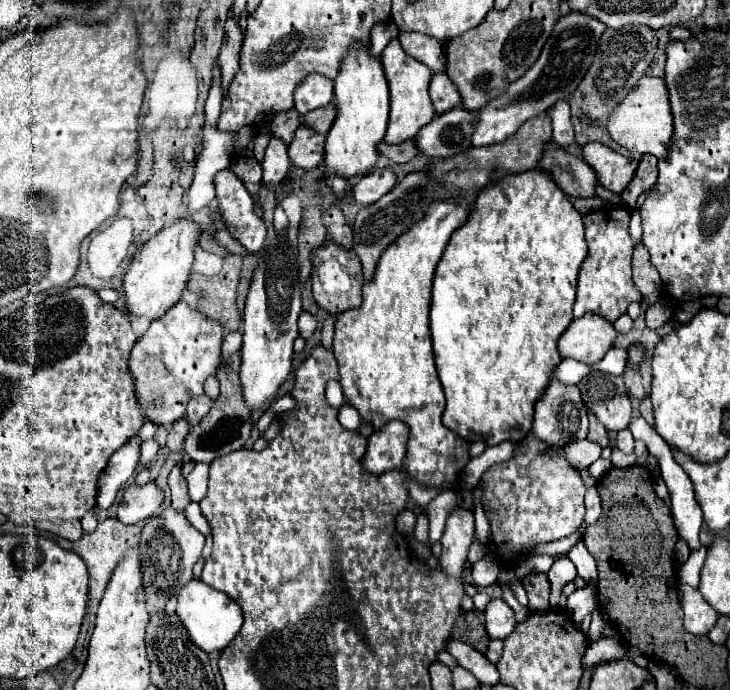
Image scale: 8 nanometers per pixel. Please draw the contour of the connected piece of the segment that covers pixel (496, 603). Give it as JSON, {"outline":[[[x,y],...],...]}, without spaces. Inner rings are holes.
{"outline":[[[491,600],[485,608],[485,628],[491,638],[505,640],[517,626],[515,612],[505,600]]]}

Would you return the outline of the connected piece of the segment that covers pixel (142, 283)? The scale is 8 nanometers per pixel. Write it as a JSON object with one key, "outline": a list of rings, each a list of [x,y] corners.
{"outline":[[[187,218],[175,222],[173,226],[163,228],[155,234],[141,252],[131,260],[131,266],[123,278],[123,300],[125,312],[133,318],[159,320],[171,306],[175,306],[185,290],[185,284],[191,274],[193,248],[197,246],[199,226]]]}

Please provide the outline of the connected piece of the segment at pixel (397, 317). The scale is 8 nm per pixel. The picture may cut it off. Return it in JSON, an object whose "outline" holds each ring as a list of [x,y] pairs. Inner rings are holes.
{"outline":[[[435,202],[427,210],[427,216],[419,220],[411,230],[391,244],[385,254],[379,258],[375,278],[363,286],[363,304],[355,310],[337,314],[335,318],[335,340],[333,356],[339,364],[339,384],[343,388],[347,404],[357,408],[363,416],[363,422],[371,424],[373,430],[381,430],[389,420],[401,420],[409,426],[409,442],[405,456],[405,474],[409,480],[415,480],[423,486],[441,488],[443,484],[459,486],[461,470],[471,460],[469,442],[459,434],[443,426],[441,414],[445,408],[445,394],[437,378],[431,332],[429,332],[429,306],[431,306],[431,284],[437,262],[449,242],[453,230],[457,230],[469,216],[469,204],[459,202]]]}

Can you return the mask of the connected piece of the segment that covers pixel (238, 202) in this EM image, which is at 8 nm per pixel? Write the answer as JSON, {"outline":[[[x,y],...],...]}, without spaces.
{"outline":[[[227,168],[217,172],[215,176],[217,188],[217,202],[223,212],[225,224],[229,226],[231,234],[249,250],[261,252],[265,248],[265,224],[253,212],[253,200],[245,190],[243,182]]]}

